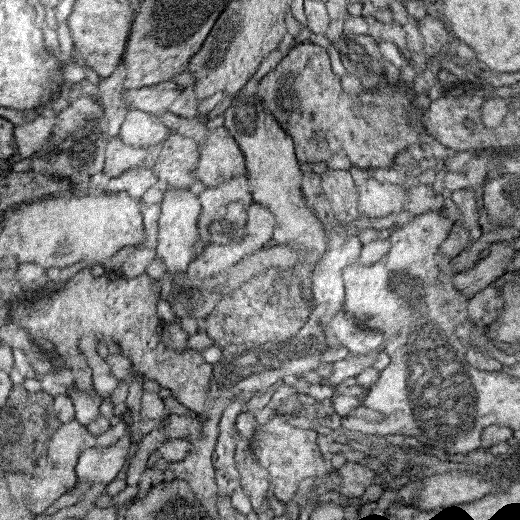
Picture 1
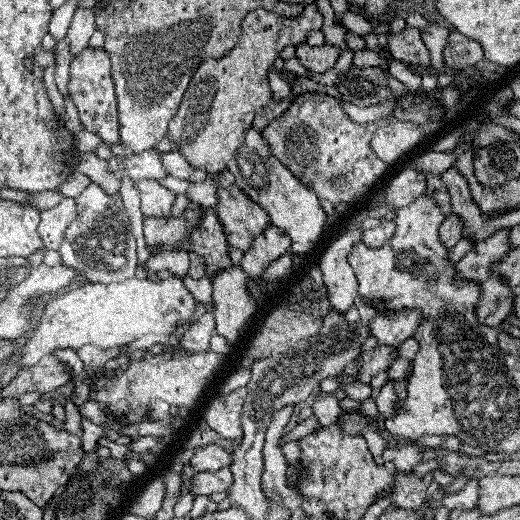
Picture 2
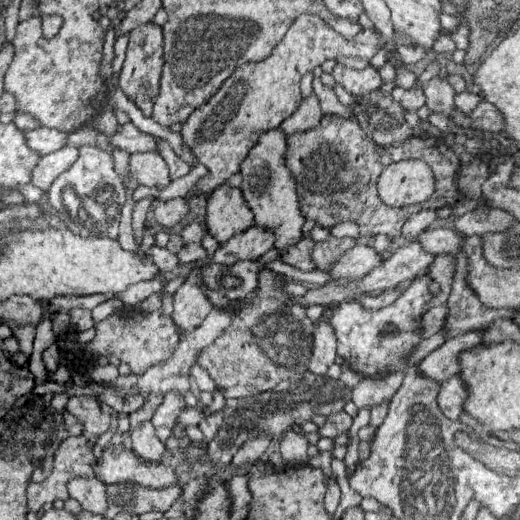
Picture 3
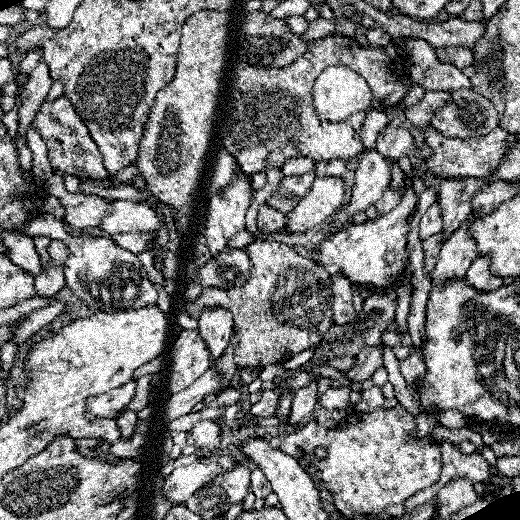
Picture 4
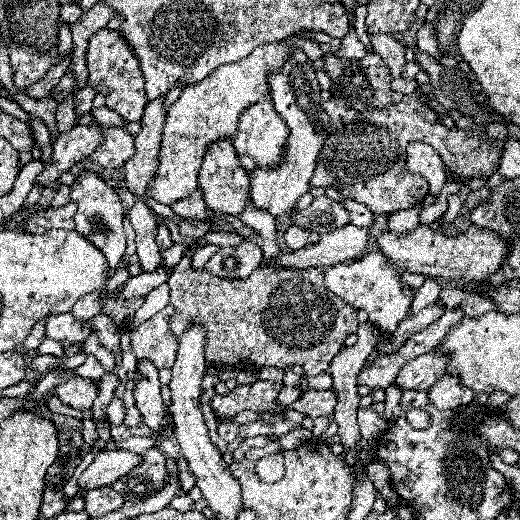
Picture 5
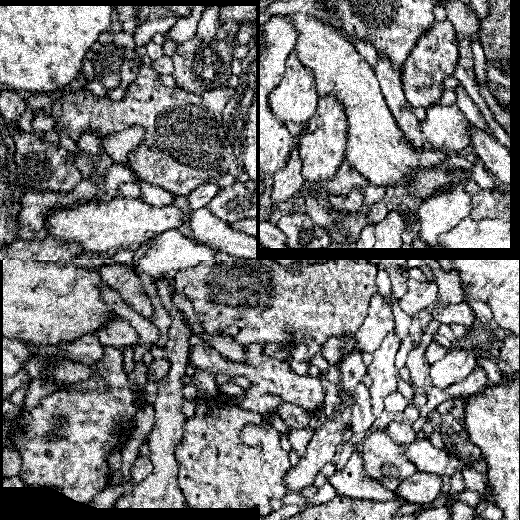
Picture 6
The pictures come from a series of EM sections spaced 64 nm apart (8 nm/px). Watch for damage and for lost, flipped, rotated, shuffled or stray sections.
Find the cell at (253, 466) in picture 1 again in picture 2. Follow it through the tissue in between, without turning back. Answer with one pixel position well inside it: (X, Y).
(316, 510)

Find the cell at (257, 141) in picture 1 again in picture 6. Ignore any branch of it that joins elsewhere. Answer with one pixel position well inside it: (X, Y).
(294, 99)

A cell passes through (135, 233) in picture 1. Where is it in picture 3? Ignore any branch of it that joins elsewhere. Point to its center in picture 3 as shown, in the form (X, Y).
(39, 264)

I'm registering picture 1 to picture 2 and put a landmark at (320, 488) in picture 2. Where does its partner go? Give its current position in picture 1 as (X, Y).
(265, 466)

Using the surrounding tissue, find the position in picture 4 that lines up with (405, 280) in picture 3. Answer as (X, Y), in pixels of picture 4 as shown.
(389, 188)

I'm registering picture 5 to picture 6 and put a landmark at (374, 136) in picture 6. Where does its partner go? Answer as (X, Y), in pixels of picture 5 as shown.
(171, 161)

